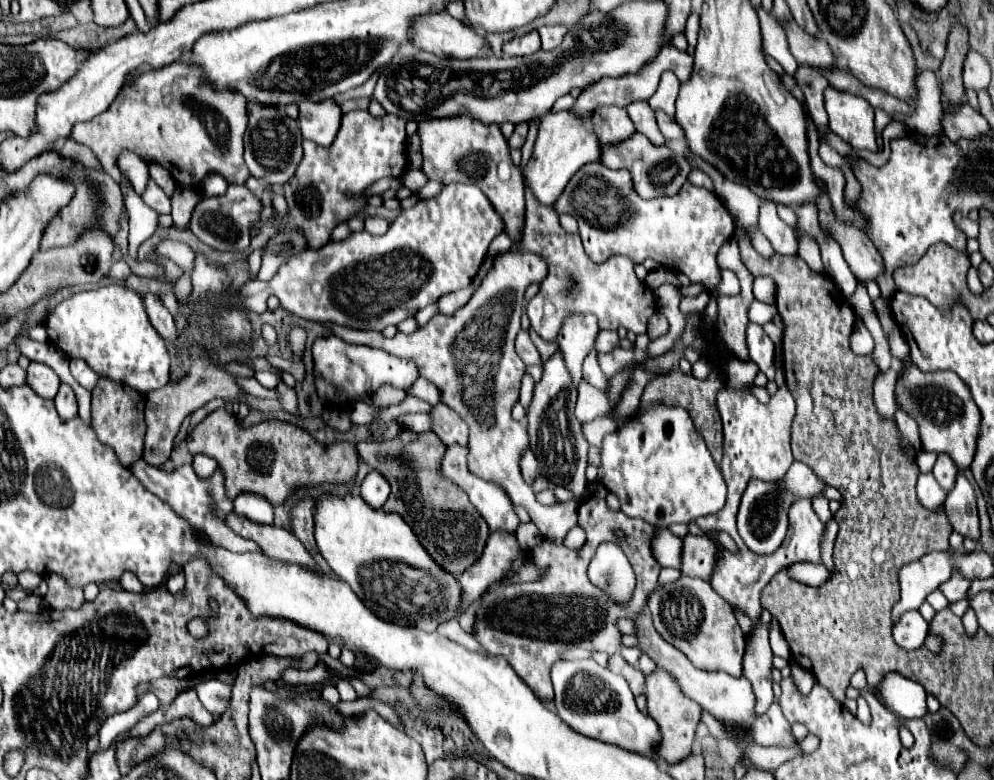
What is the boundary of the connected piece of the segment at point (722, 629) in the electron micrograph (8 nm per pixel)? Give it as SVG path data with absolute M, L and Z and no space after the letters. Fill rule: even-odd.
M680 577L674 583L660 585L648 597L648 609L656 631L680 649L694 667L704 671L724 671L740 677L740 661L744 657L744 635L738 627L732 607L720 599L710 583L692 577Z

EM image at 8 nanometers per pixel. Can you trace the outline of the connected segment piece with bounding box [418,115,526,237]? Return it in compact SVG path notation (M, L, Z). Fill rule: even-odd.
M456 115L420 123L418 135L422 141L422 171L430 181L438 181L444 185L460 181L480 187L484 195L492 201L496 211L504 215L506 233L510 237L522 237L520 227L524 227L526 213L524 185L520 169L514 167L510 159L510 149L500 127L484 125L470 115ZM500 167L504 167L504 173L500 173Z

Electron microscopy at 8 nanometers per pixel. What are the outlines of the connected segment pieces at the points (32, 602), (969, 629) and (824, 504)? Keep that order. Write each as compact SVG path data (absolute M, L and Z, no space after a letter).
M28 595L24 601L18 603L18 611L24 611L24 613L38 613L42 609L42 599L38 595Z
M971 607L968 608L968 611L961 619L964 629L966 629L966 633L970 633L970 635L976 635L976 631L978 631L978 621L976 621L976 615Z
M816 497L816 499L812 499L812 507L814 507L816 515L818 515L824 523L832 519L832 513L830 513L830 509L828 509L828 499L826 499L826 497Z

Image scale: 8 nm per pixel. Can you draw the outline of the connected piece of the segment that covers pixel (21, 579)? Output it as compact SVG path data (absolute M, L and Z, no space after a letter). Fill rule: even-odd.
M23 571L17 575L18 584L27 591L32 591L38 588L41 582L41 575L32 571Z

